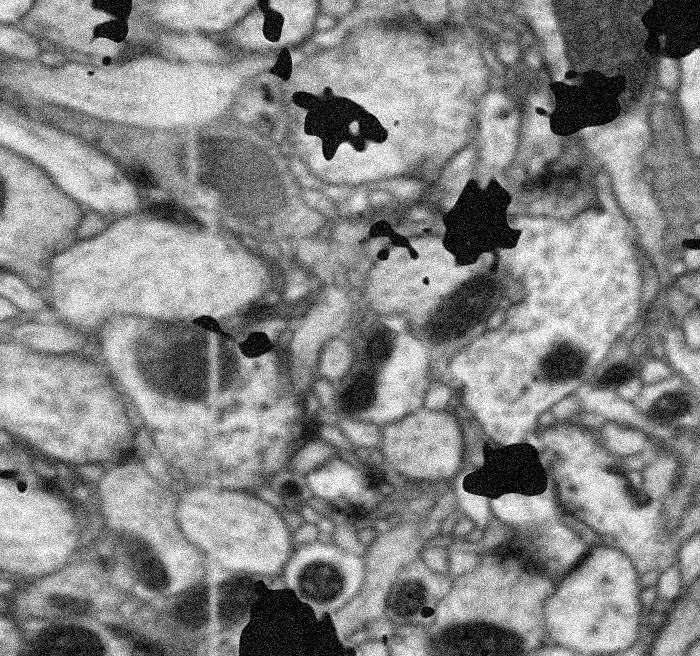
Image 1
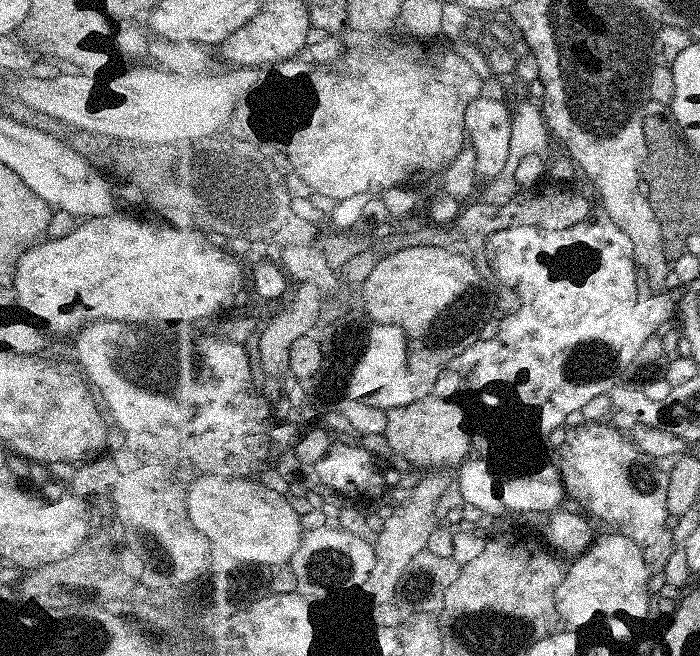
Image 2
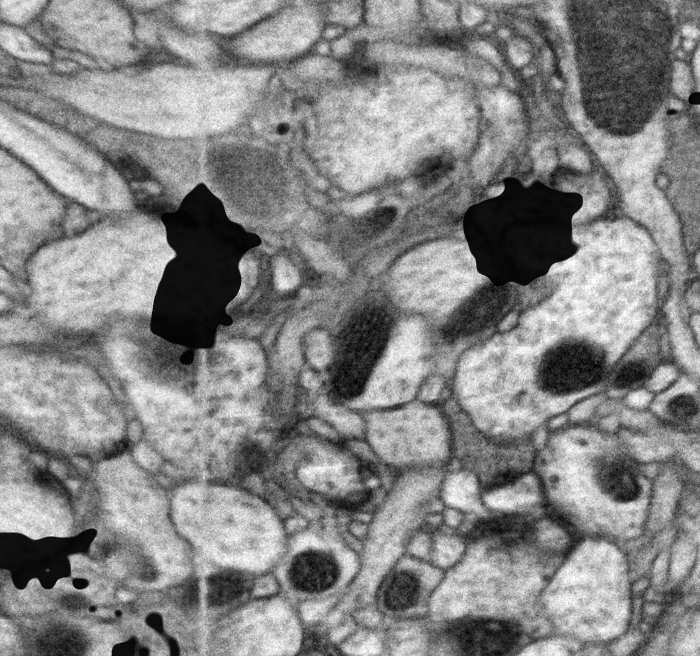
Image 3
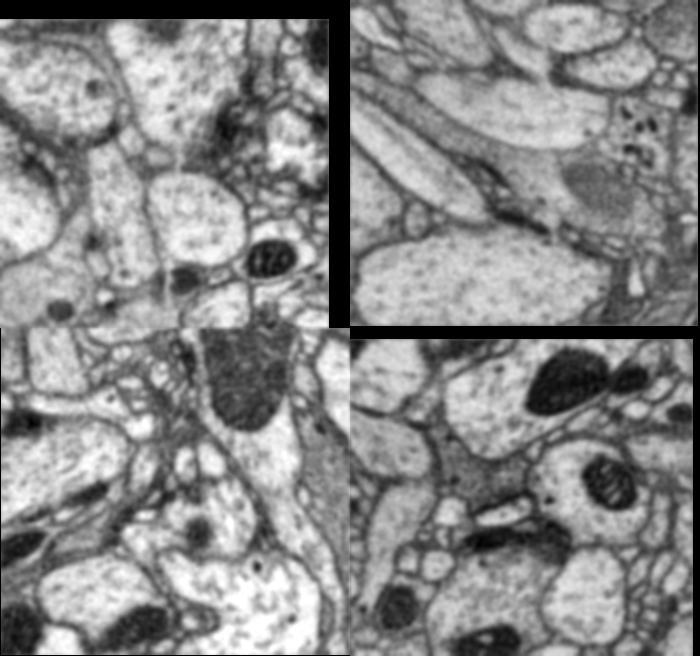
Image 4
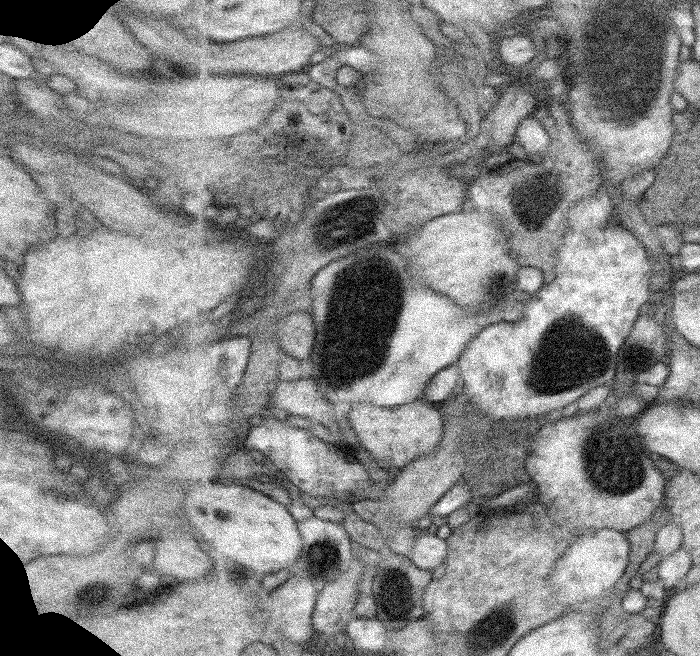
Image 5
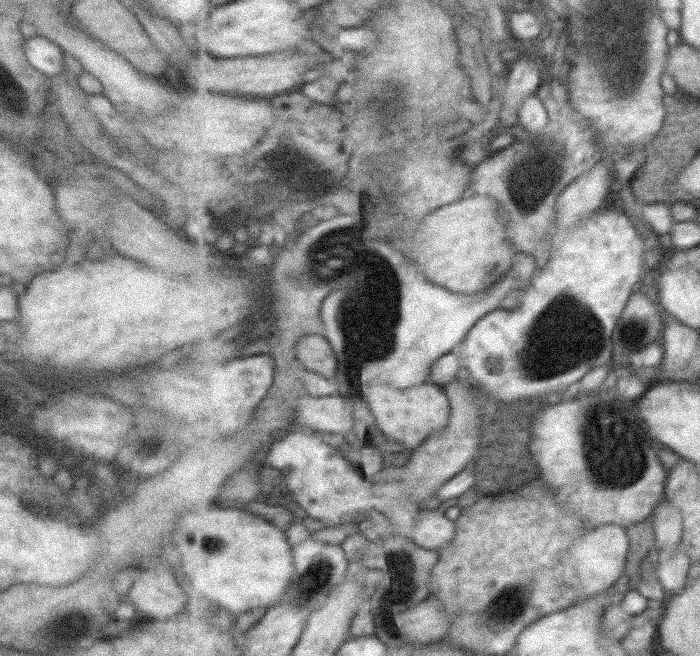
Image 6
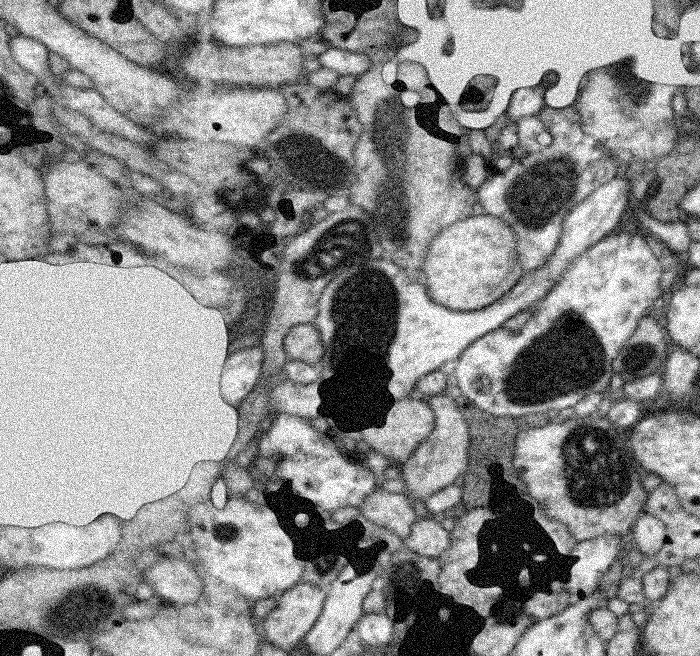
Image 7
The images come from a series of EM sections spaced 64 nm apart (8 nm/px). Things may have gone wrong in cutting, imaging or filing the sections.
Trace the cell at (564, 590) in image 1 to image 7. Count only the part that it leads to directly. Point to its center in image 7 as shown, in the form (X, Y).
(585, 567)

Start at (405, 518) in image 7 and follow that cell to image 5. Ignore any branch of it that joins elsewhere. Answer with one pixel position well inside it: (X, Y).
(400, 539)

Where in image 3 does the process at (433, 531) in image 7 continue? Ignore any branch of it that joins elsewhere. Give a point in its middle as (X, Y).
(449, 550)

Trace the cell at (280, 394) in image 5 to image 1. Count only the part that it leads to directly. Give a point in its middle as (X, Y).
(370, 436)

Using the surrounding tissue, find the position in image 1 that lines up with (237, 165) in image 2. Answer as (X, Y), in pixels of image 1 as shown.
(245, 153)

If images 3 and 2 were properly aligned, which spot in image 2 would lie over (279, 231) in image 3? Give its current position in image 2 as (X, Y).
(261, 237)

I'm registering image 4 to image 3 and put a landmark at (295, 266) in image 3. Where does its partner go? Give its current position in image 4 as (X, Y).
(649, 271)

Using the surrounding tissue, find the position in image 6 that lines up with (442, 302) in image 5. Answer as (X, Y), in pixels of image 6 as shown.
(438, 294)

